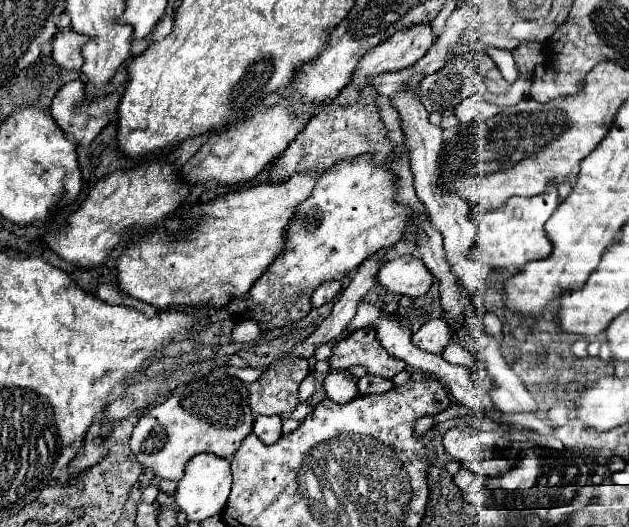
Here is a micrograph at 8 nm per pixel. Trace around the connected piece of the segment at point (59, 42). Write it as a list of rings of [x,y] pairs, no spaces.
[[[66,31],[58,35],[52,43],[52,57],[54,61],[64,67],[64,69],[80,69],[84,59],[82,59],[82,47],[88,41],[86,35]]]

